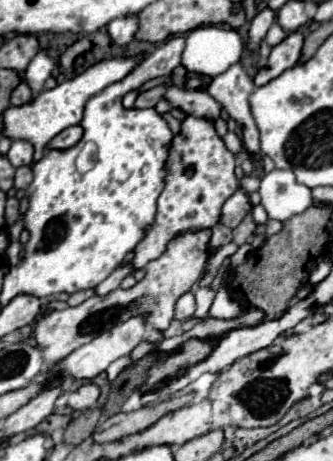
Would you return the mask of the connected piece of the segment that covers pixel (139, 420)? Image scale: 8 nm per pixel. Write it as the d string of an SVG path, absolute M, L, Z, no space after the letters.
M186 393L186 395L172 397L156 407L146 407L146 409L132 411L132 413L118 413L96 427L94 441L96 443L110 443L110 441L118 441L124 435L132 435L132 433L138 433L142 429L148 429L156 419L188 405L192 399L194 399L194 393Z

